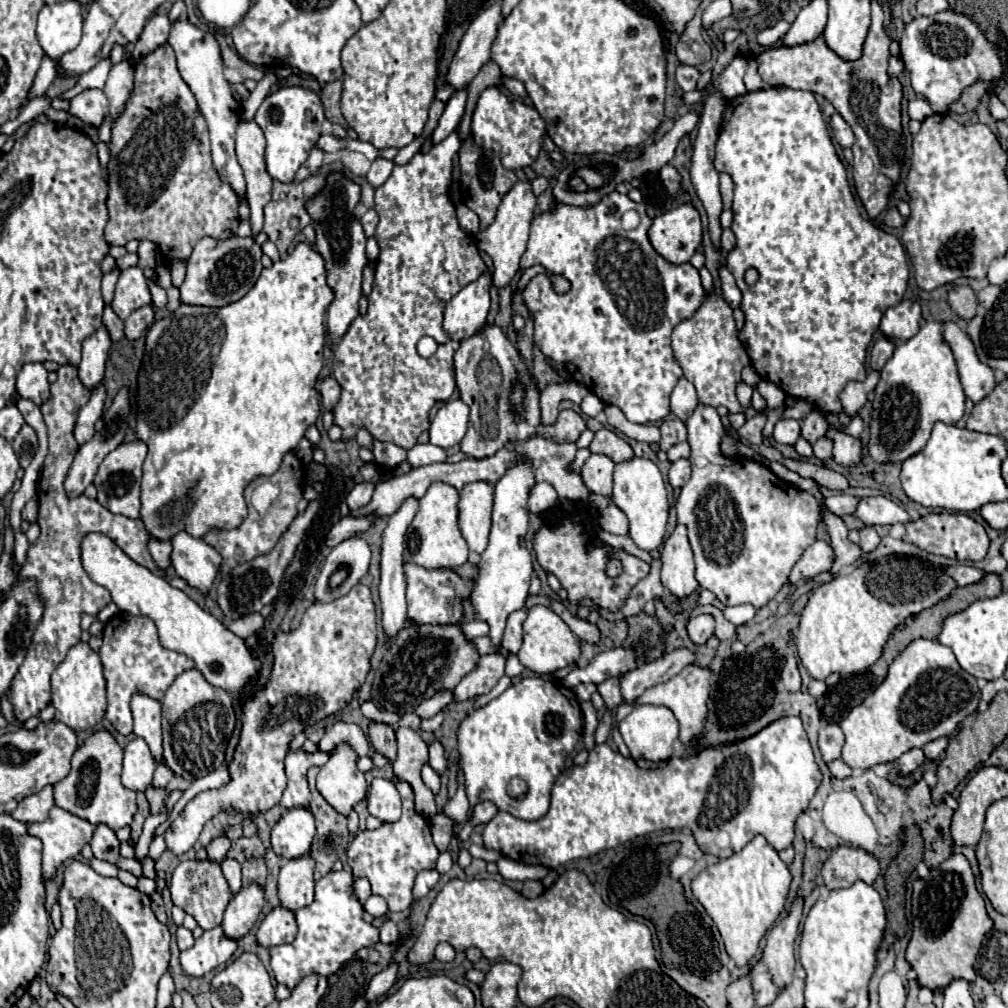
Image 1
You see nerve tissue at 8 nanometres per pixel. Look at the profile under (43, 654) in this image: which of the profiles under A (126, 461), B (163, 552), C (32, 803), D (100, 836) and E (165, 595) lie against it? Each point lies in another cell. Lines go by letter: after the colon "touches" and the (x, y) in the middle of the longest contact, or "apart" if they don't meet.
A: touches (113, 512)
B: touches (153, 560)
C: apart
D: apart
E: touches (122, 550)

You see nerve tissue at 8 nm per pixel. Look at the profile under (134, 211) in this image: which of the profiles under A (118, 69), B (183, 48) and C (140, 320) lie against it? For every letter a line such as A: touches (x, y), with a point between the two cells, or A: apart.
A: touches (130, 94)
B: touches (205, 121)
C: apart

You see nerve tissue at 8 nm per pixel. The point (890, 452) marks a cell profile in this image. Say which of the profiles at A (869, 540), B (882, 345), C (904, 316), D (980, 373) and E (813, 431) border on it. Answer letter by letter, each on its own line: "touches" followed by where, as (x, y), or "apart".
A: apart
B: touches (890, 357)
C: touches (912, 335)
D: touches (954, 360)
E: apart

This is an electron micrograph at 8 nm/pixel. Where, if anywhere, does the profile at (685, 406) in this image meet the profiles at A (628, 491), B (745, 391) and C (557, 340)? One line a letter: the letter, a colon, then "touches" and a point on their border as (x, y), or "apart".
A: apart
B: apart
C: touches (671, 393)

